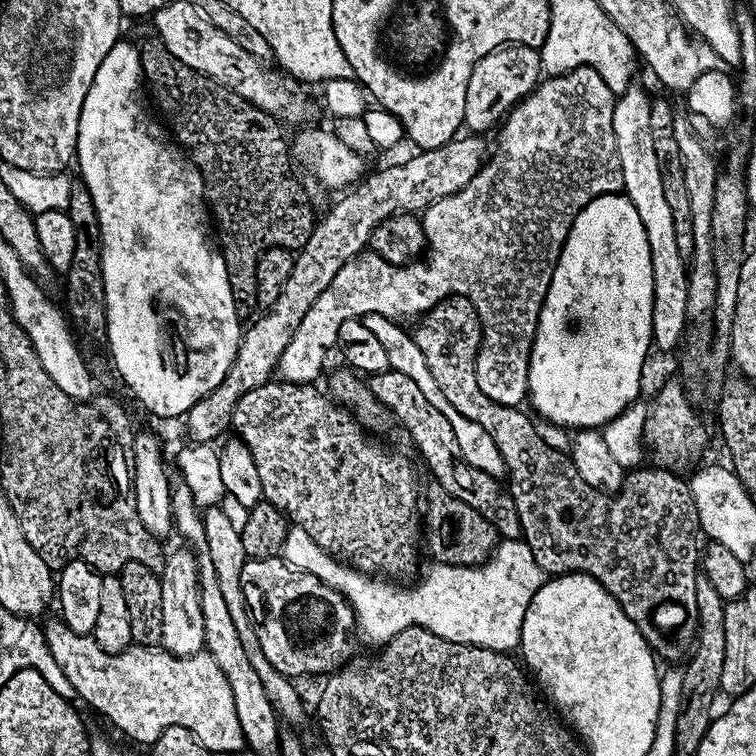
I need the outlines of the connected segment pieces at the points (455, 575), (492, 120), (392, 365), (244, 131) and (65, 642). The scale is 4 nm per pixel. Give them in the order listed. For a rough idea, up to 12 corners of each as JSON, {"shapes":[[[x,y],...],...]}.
{"shapes":[[[288,529],[282,558],[341,592],[370,643],[411,624],[511,653],[546,573],[523,538],[413,588]],[[505,44],[466,82],[463,127],[487,133],[537,87],[539,51]],[[373,312],[365,326],[389,369],[409,376],[454,426],[464,461],[497,478],[506,472],[494,438],[438,390],[430,366],[395,319]],[[158,38],[143,83],[202,174],[234,310],[314,217],[281,121]],[[64,623],[42,640],[73,693],[151,746],[182,726],[245,747],[208,651],[107,652]]]}

